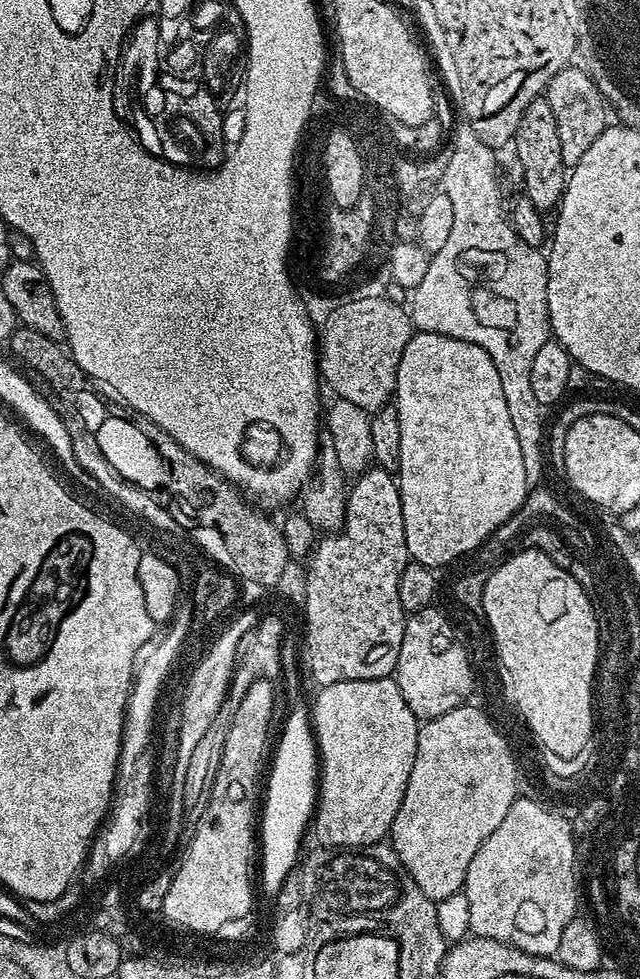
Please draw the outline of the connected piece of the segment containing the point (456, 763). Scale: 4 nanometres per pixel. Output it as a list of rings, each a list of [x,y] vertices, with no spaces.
[[[472,702],[450,710],[433,720],[420,724],[418,750],[414,754],[414,770],[410,770],[410,782],[406,782],[406,794],[402,806],[392,823],[390,843],[398,854],[402,866],[410,874],[412,881],[431,900],[450,898],[450,894],[464,887],[466,870],[474,862],[474,854],[498,830],[506,810],[518,799],[516,792],[516,766],[510,759],[510,740],[496,729],[496,724]]]

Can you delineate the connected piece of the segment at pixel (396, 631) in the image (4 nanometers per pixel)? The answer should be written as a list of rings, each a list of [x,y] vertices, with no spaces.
[[[379,466],[369,467],[367,472],[355,477],[347,489],[345,522],[340,531],[325,535],[312,549],[310,559],[307,561],[308,577],[304,580],[304,620],[302,619],[302,656],[306,661],[306,672],[309,677],[317,680],[317,685],[323,686],[334,682],[347,680],[377,680],[383,676],[391,677],[396,671],[398,650],[402,646],[404,621],[406,613],[402,602],[398,598],[398,582],[402,578],[402,570],[410,562],[408,547],[406,546],[406,530],[402,526],[402,498],[397,477]]]

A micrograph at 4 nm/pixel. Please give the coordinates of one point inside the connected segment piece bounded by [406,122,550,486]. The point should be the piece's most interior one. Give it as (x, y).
(486, 286)

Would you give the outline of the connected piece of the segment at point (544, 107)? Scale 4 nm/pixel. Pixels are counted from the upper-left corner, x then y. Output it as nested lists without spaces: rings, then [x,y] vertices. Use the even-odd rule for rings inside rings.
[[[541,98],[526,106],[526,114],[522,114],[522,122],[518,122],[515,148],[516,160],[520,163],[520,176],[524,179],[523,195],[542,214],[548,214],[548,211],[551,213],[564,197],[569,173],[562,162],[562,149],[558,147],[558,126],[554,123],[554,114],[548,100]]]

